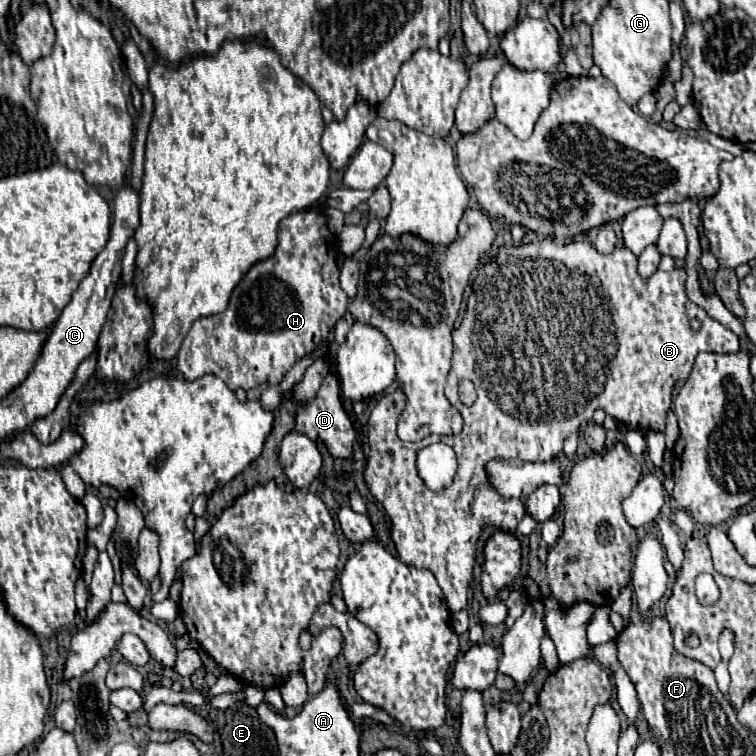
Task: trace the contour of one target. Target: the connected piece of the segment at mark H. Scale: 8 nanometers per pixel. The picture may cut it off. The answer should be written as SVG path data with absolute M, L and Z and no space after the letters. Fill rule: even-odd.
M303 209L279 223L279 245L275 253L255 263L247 275L237 283L231 293L229 305L223 313L197 319L189 333L185 335L181 349L177 353L177 369L187 381L195 381L203 375L217 375L223 383L237 391L239 387L249 391L261 383L277 387L285 373L307 353L311 353L323 339L327 339L329 329L343 317L349 297L339 285L339 267L337 267L339 245L337 239L329 233L323 211Z

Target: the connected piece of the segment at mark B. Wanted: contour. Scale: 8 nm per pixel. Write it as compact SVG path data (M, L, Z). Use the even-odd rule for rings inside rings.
M545 239L517 247L499 247L495 259L479 269L479 275L473 281L473 295L475 317L469 317L467 311L461 325L452 333L455 349L445 385L447 401L463 415L463 431L447 437L431 435L417 443L401 441L397 437L397 419L407 403L401 389L381 397L367 424L370 452L365 479L375 499L391 517L391 537L397 553L403 563L429 569L435 575L451 613L467 607L475 547L481 529L491 525L495 529L515 531L525 513L523 501L505 501L491 489L485 475L485 463L489 459L507 457L521 461L551 461L561 453L563 441L569 433L579 433L581 425L592 421L597 407L607 415L613 415L623 425L631 425L631 429L665 431L665 415L671 407L673 387L679 379L689 377L698 353L739 351L739 337L687 299L685 269L673 269L671 273L655 271L649 279L641 279L637 273L637 257L627 247L617 247L611 255L601 255L587 241L557 245L551 239ZM693 318L703 323L699 331L693 331L689 325ZM463 377L471 379L477 389L477 399L471 407L465 407L457 395L457 387ZM437 441L455 447L459 455L459 469L451 487L439 493L425 487L415 463L417 451Z

